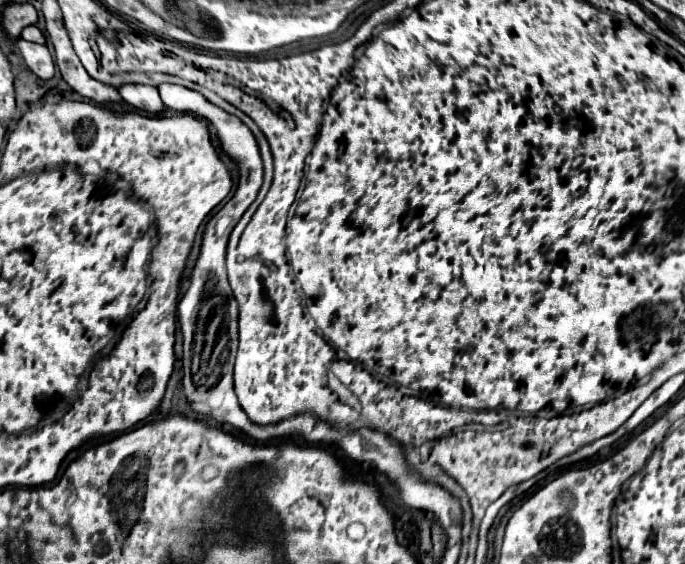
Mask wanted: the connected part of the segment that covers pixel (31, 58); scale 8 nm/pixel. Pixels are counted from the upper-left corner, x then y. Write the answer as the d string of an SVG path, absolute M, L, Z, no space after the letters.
M19 40L17 46L19 46L29 70L33 74L37 74L41 80L49 80L55 74L55 64L53 64L53 58L51 58L47 46L33 44L27 40Z

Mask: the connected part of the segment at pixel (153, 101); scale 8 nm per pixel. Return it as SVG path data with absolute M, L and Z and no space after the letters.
M129 84L129 86L121 86L119 94L129 106L133 106L141 112L159 114L165 108L161 98L159 98L157 88L153 88L153 86L133 86L133 84Z

